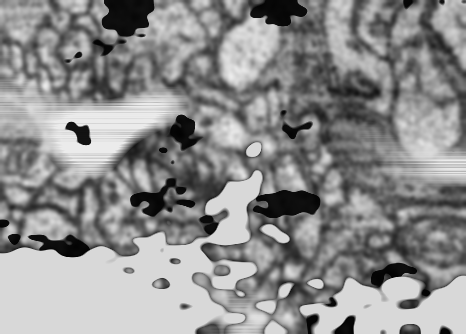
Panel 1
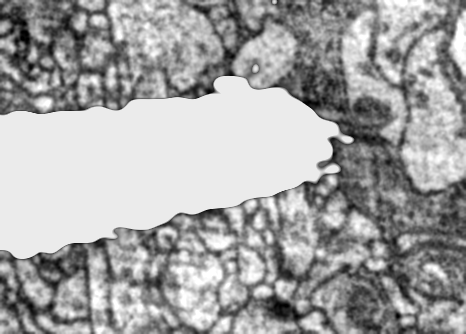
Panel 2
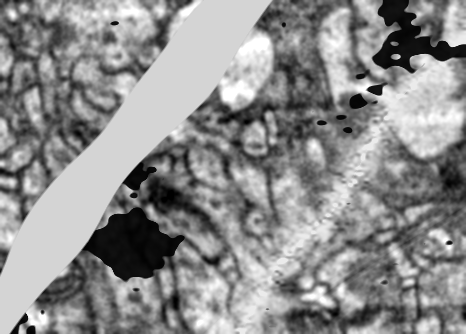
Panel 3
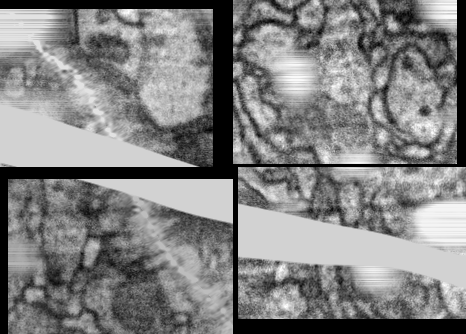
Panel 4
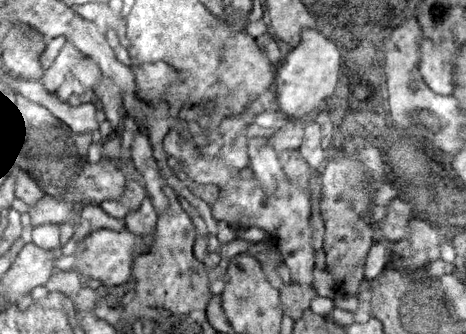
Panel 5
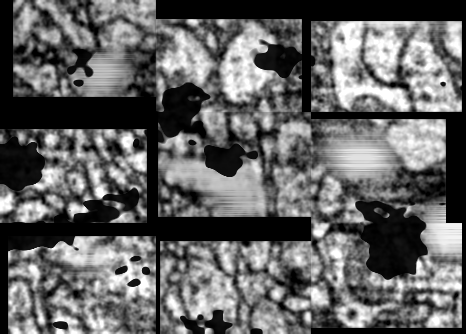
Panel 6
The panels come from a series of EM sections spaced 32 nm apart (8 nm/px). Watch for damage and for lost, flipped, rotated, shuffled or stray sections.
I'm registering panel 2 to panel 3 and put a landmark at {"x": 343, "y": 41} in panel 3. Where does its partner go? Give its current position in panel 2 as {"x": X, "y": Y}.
{"x": 366, "y": 45}

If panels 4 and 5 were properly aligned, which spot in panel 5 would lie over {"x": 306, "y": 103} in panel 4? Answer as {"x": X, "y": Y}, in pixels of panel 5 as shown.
{"x": 141, "y": 316}

